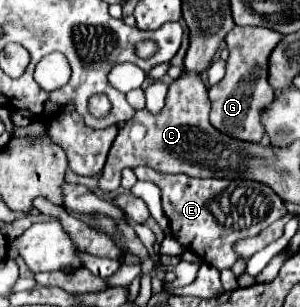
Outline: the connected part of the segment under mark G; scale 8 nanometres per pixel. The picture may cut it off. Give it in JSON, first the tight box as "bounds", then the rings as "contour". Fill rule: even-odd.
{"bounds":[210,27,282,143],"contour":[[[234,27],[226,35],[226,45],[230,51],[230,57],[226,61],[226,75],[220,83],[210,87],[210,123],[222,133],[228,133],[234,139],[260,143],[264,137],[264,127],[260,125],[260,107],[272,99],[274,89],[268,85],[268,55],[272,53],[272,47],[282,39],[280,33],[268,31],[264,27]]]}

